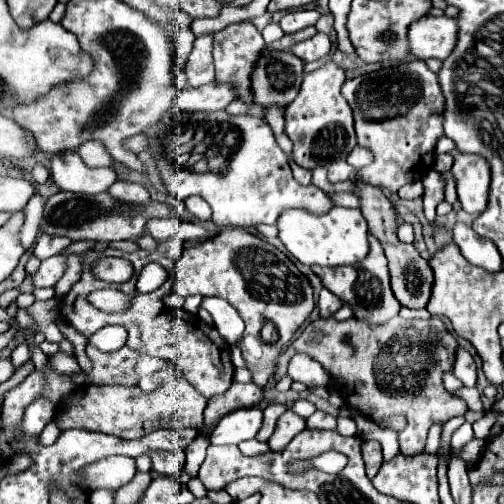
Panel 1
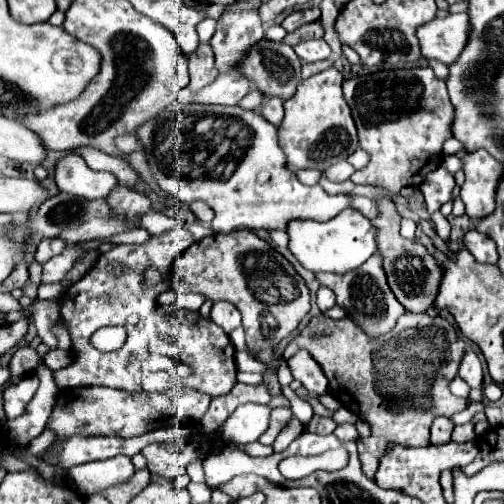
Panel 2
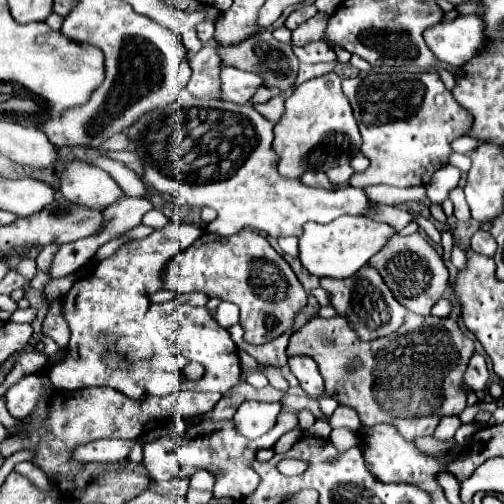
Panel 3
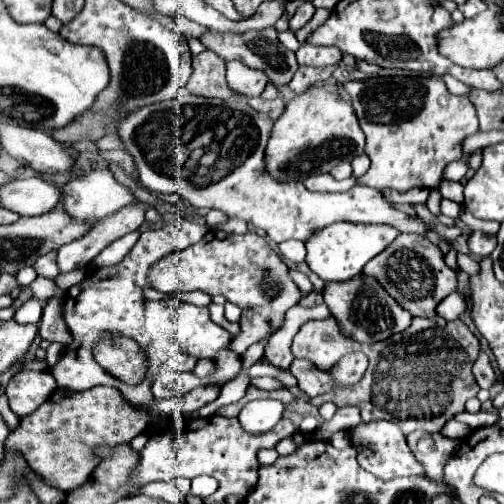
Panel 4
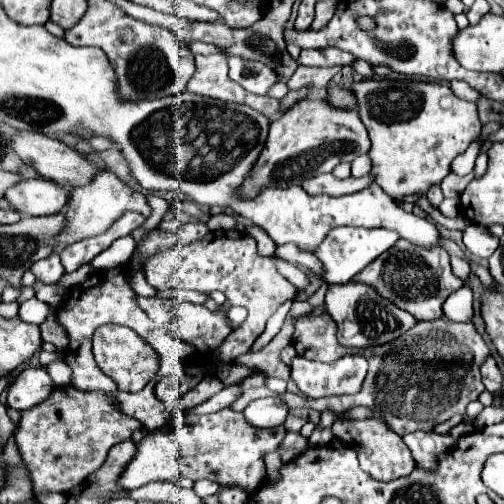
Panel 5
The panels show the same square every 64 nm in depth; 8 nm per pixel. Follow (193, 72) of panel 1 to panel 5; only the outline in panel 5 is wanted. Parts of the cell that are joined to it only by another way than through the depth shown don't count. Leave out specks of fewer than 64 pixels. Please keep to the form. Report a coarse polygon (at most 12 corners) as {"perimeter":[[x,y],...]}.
{"perimeter":[[196,56],[188,92],[248,104],[262,114],[264,96],[228,78],[226,56]]}

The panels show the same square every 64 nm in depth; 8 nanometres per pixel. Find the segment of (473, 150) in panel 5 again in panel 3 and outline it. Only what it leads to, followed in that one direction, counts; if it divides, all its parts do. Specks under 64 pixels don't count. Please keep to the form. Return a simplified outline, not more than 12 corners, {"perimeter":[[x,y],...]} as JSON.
{"perimeter":[[446,164],[432,174],[426,196],[434,204],[448,200],[460,182],[460,170]]}

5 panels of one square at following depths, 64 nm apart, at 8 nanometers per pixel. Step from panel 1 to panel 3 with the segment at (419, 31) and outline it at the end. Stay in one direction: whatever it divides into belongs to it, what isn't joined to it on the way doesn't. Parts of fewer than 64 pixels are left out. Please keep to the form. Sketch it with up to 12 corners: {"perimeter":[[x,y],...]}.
{"perimeter":[[478,14],[424,30],[438,60],[462,66],[484,46]]}

